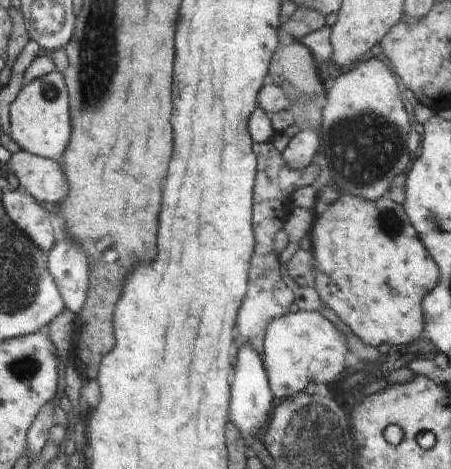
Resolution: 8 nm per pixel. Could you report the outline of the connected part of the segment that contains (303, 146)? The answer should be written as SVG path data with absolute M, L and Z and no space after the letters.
M302 127L281 152L283 159L291 169L301 171L313 162L314 153L318 152L320 143L316 128Z

